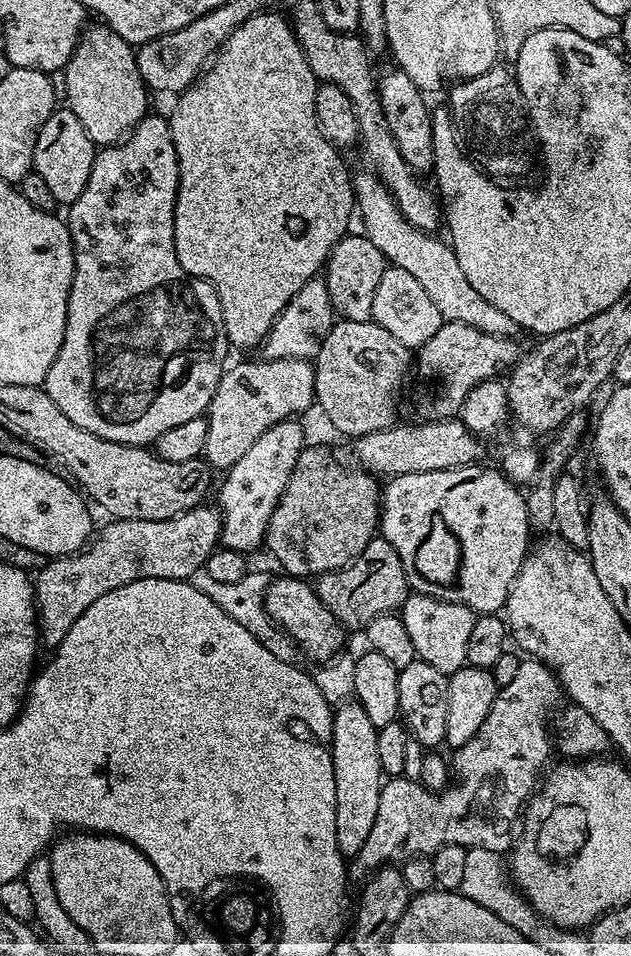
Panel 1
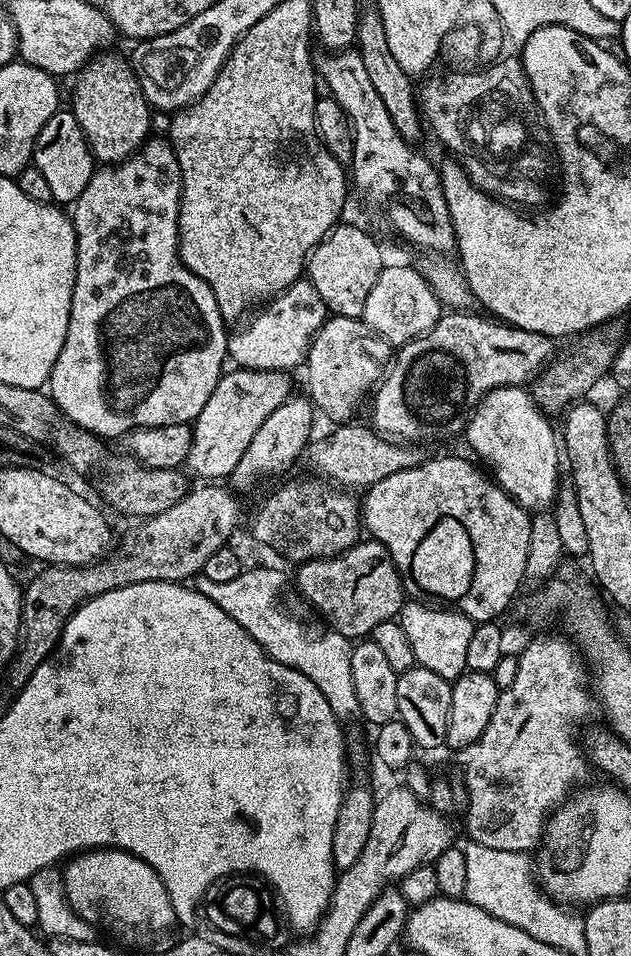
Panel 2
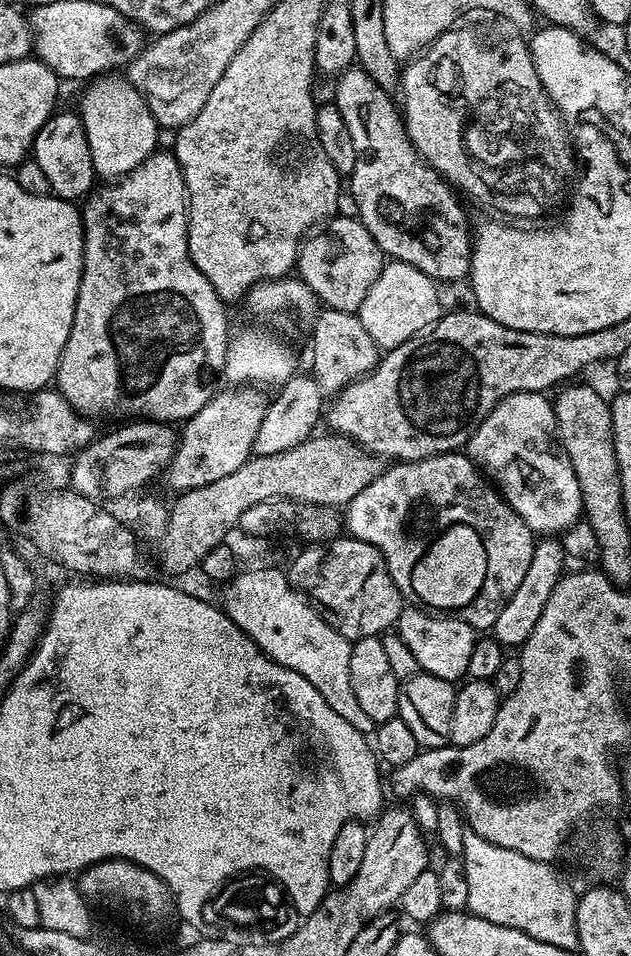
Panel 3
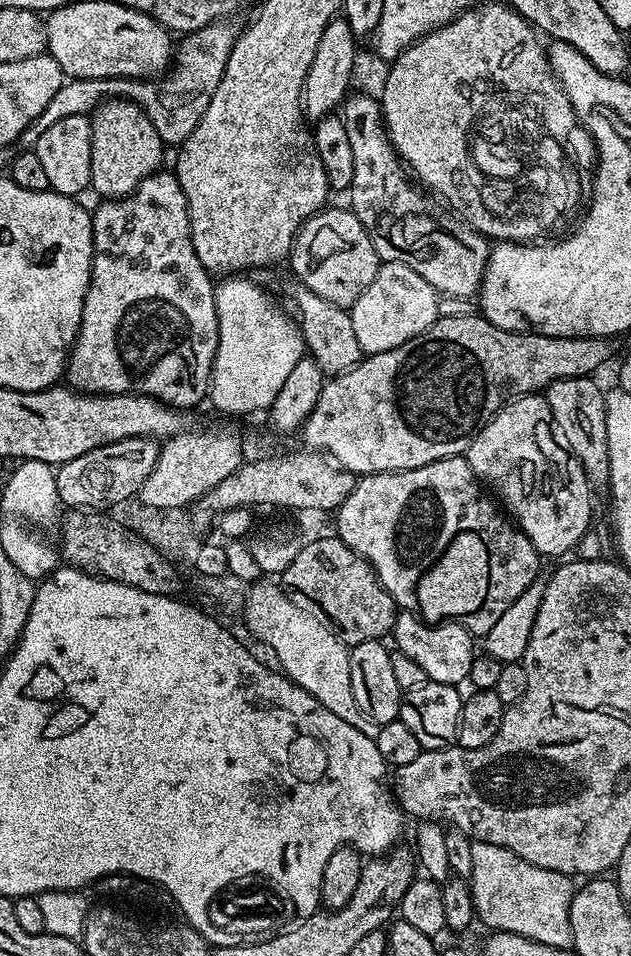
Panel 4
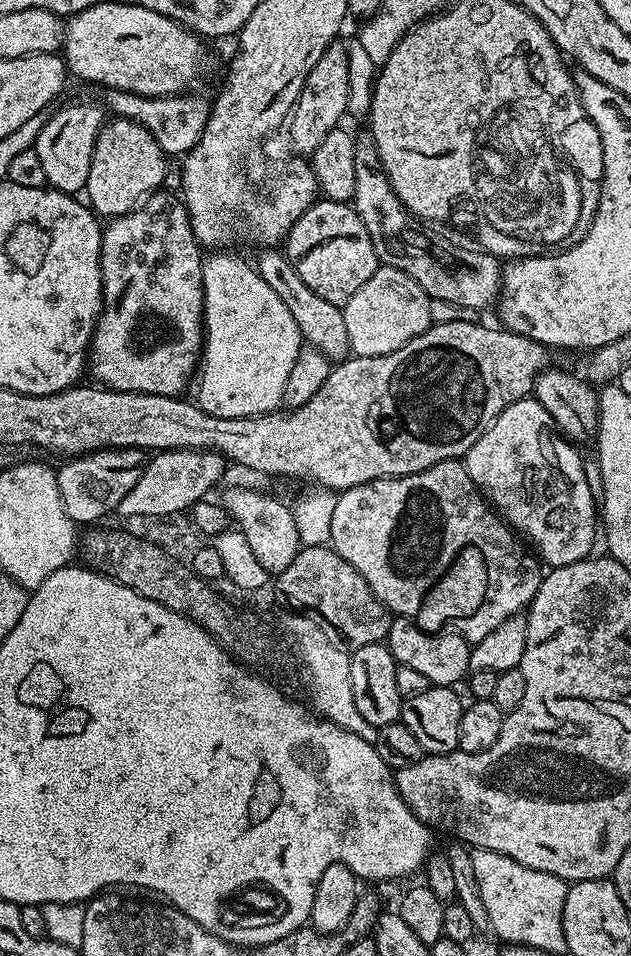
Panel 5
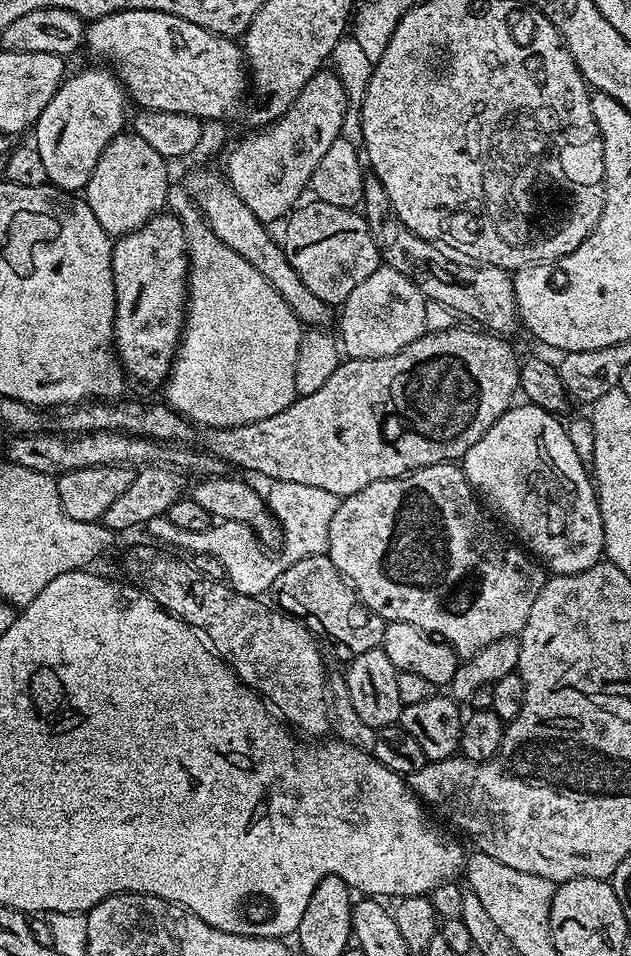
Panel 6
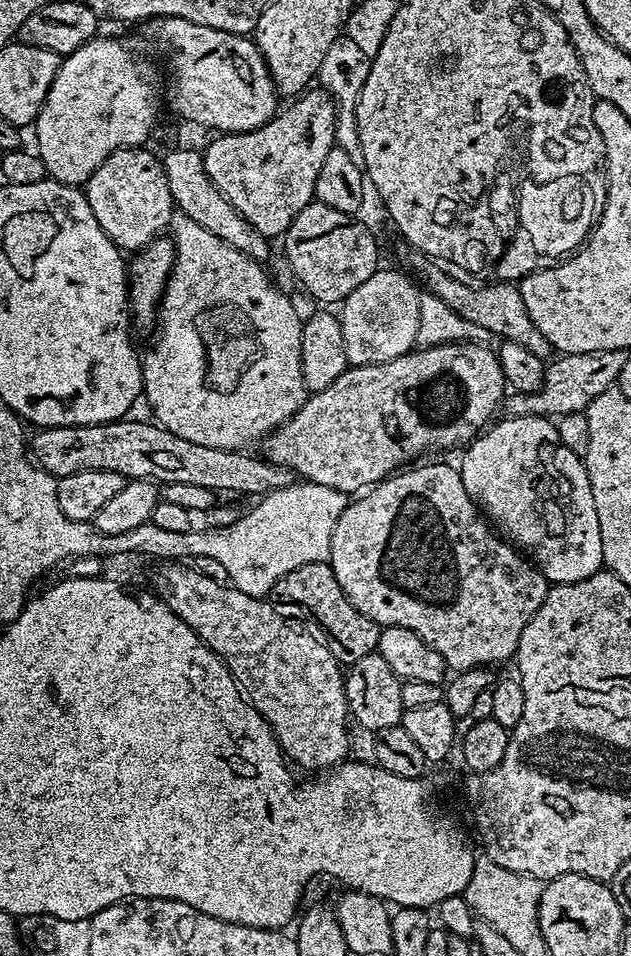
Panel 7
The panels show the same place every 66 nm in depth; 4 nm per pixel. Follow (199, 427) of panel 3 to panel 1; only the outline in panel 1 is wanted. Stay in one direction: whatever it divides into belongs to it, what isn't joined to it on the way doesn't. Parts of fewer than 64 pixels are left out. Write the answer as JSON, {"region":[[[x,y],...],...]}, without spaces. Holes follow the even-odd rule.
{"region":[[[284,357],[277,360],[267,360],[258,358],[258,360],[248,360],[245,364],[236,364],[227,369],[224,375],[220,377],[218,386],[212,395],[212,401],[208,403],[206,419],[208,429],[206,430],[206,446],[202,453],[203,459],[207,460],[209,465],[216,470],[227,470],[274,426],[283,420],[291,420],[299,417],[299,412],[304,412],[308,407],[313,407],[316,399],[316,369],[307,359],[298,357]]]}

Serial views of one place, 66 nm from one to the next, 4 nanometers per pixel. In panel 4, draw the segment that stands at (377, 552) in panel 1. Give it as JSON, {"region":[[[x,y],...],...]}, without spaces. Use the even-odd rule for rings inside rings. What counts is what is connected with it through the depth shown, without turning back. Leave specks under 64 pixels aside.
{"region":[[[335,534],[320,536],[317,540],[309,539],[294,562],[283,572],[282,584],[294,603],[303,610],[315,610],[319,613],[328,624],[329,630],[347,646],[361,644],[367,640],[380,640],[384,636],[387,637],[396,625],[398,609],[394,598],[390,598],[390,594],[384,589],[367,560],[350,550],[350,546],[346,546],[346,542],[342,542]]]}

